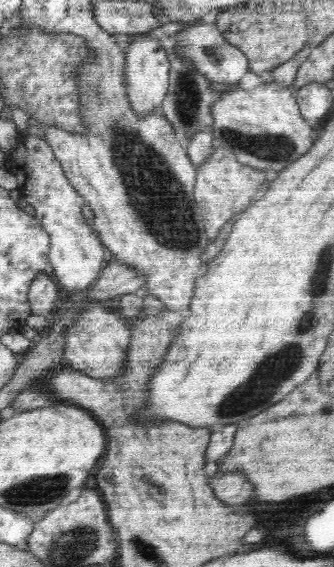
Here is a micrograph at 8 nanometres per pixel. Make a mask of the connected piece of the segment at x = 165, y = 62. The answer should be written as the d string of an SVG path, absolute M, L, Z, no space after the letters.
M155 37L136 38L124 55L126 65L127 96L131 108L140 117L149 115L150 111L161 107L169 87L169 59L159 39Z

